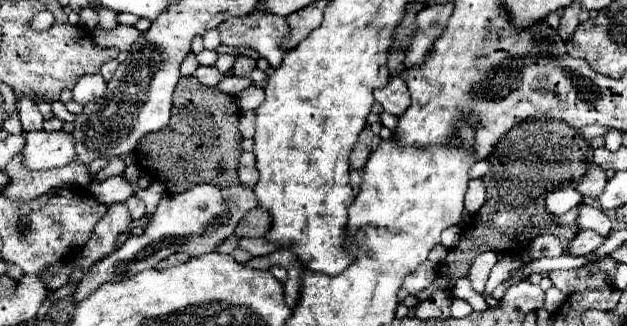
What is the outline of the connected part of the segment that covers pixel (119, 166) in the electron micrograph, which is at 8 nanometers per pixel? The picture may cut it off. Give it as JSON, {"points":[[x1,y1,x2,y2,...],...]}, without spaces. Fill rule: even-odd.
{"points":[[115,157,115,159,109,159,109,165,105,169,101,169,95,175,91,175,91,181,105,181,111,175,121,175,123,171,125,171,125,163,119,157]]}

